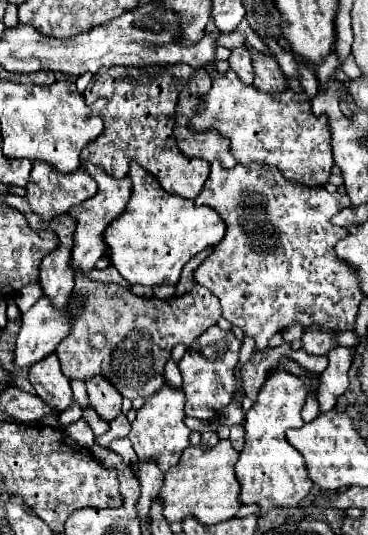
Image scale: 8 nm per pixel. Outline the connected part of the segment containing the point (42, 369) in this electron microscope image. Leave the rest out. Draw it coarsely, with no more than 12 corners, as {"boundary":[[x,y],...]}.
{"boundary":[[55,353],[31,365],[29,381],[53,409],[75,401]]}

